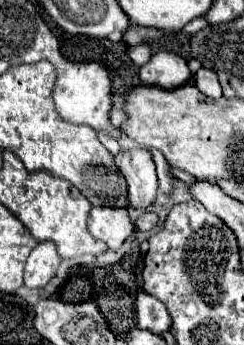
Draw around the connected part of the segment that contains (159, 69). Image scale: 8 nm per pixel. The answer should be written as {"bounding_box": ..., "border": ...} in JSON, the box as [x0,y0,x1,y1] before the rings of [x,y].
{"bounding_box":[138,51,190,89],"border":[[[160,51],[146,65],[140,67],[138,77],[146,85],[174,89],[174,87],[182,87],[190,79],[190,71],[180,55]]]}

